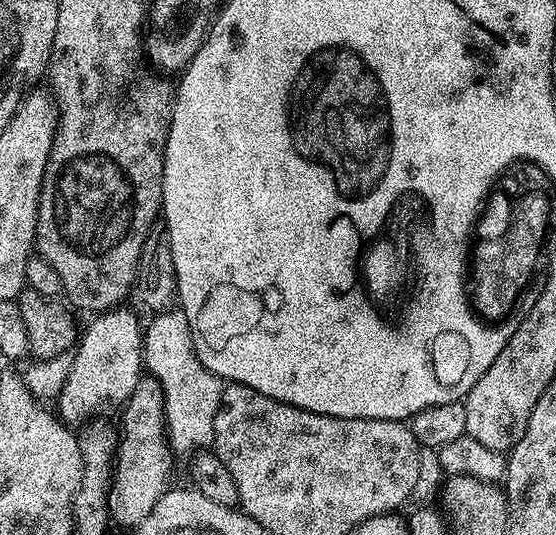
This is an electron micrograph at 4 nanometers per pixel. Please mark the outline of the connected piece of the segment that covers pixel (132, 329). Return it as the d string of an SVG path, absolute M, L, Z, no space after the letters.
M115 308L97 315L98 318L86 331L81 331L77 339L77 349L73 351L74 359L72 368L68 372L68 380L64 388L58 393L56 399L56 410L63 422L75 424L82 421L92 410L98 410L101 406L125 404L128 396L132 396L132 388L136 388L138 379L144 370L144 359L142 356L143 327L138 326L138 318L127 308Z

